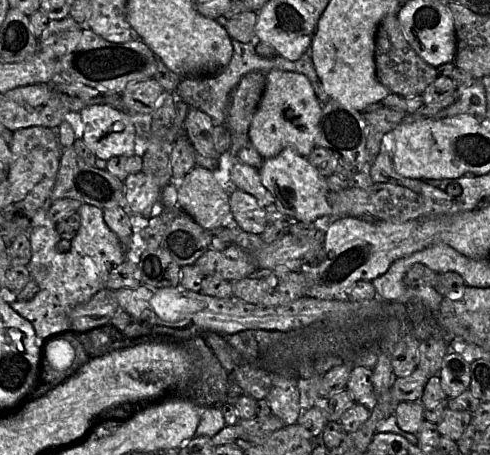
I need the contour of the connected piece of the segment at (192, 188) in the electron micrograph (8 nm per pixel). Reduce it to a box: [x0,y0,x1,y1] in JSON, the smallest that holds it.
[175,165,235,229]

